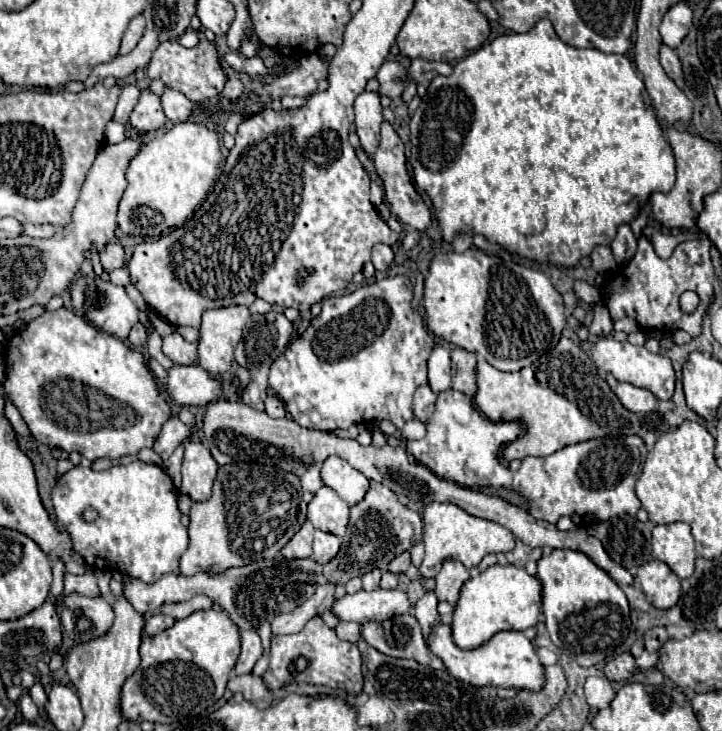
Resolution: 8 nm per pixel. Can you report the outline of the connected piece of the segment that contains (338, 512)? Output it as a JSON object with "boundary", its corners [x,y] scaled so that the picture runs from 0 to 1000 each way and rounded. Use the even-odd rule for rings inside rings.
{"boundary":[[[445,665],[434,684],[428,687],[428,700],[425,700],[425,711],[447,725],[447,728],[458,728],[464,733],[478,733],[481,725],[481,714],[483,714],[483,689],[456,665]],[[439,681],[447,681],[439,692]]]}

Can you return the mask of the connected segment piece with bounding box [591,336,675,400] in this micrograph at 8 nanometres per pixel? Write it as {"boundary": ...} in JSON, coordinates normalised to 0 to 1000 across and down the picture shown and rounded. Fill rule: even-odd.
{"boundary":[[[832,460],[821,476],[819,476],[819,490],[824,501],[835,509],[846,509],[857,523],[871,523],[877,528],[902,534],[913,547],[927,547],[935,534],[935,509],[929,501],[929,492],[916,484],[902,484],[893,473],[877,473],[868,465],[855,468],[846,460]]]}

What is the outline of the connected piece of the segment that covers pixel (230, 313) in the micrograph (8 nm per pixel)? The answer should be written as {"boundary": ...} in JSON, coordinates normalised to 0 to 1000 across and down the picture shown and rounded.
{"boundary":[[[320,419],[287,424],[278,440],[276,501],[292,514],[317,509],[323,501],[323,479],[334,465],[337,449],[345,438],[342,419]]]}

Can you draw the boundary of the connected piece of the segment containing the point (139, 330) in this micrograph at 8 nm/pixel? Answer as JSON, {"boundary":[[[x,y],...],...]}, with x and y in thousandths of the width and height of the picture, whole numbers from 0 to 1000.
{"boundary":[[[187,443],[187,446],[181,449],[181,457],[179,457],[176,465],[181,468],[184,476],[198,479],[201,471],[204,471],[204,451],[201,451],[201,446],[198,446],[198,443]]]}

